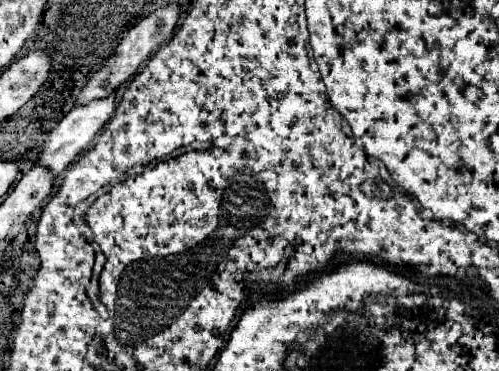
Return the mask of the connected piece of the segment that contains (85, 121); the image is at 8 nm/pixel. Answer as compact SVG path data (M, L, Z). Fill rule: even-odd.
M115 92L105 96L105 98L97 98L97 100L91 100L83 106L75 106L47 136L41 152L39 152L39 164L47 166L47 168L53 168L53 174L55 176L61 176L69 164L83 152L89 148L89 144L95 140L95 136L99 134L99 130L113 118L113 112L115 112Z

